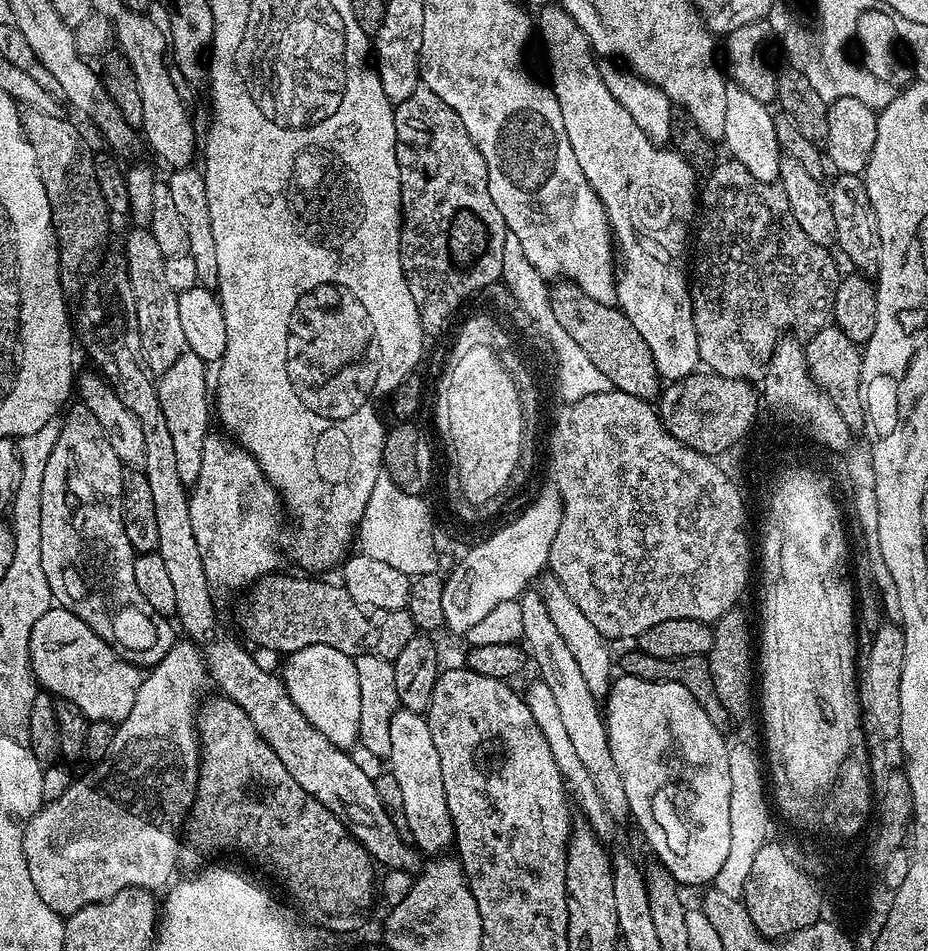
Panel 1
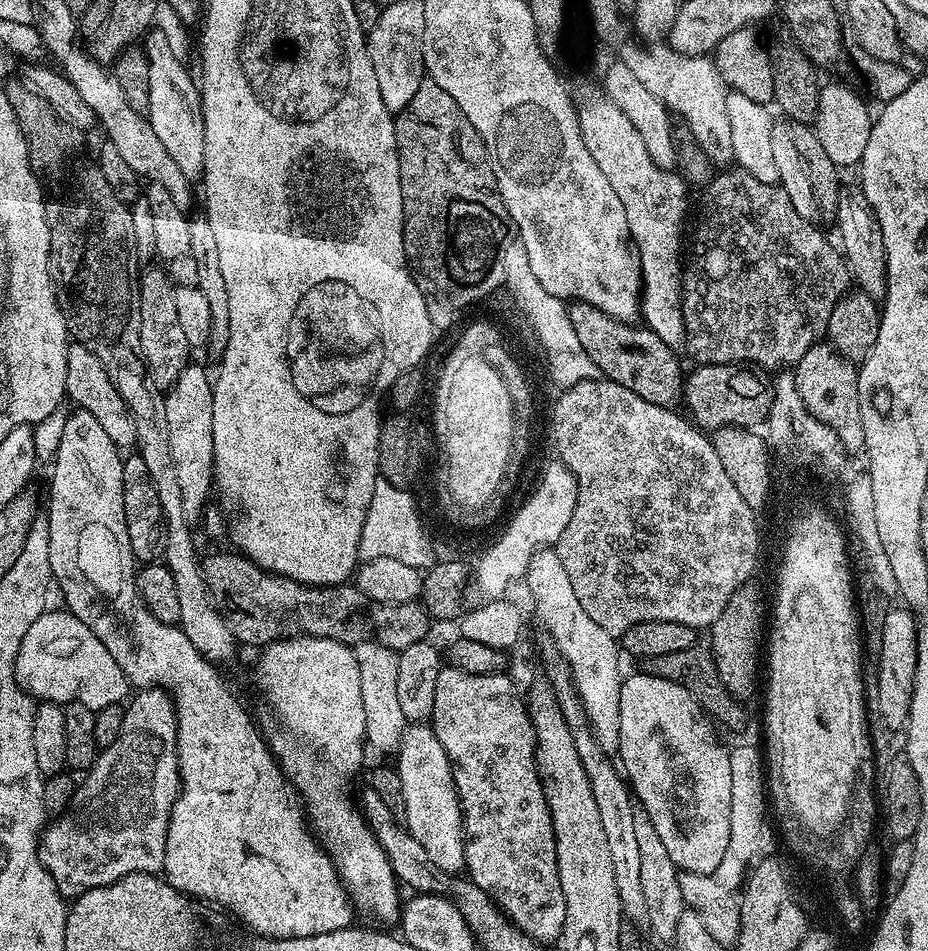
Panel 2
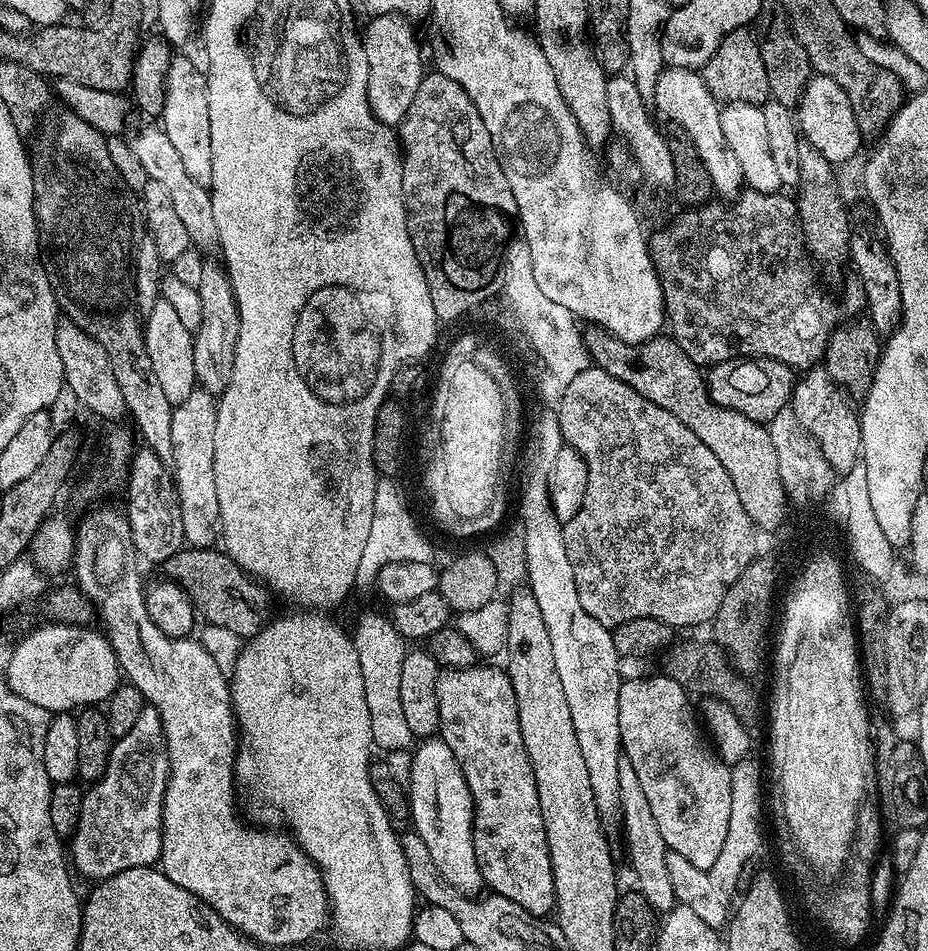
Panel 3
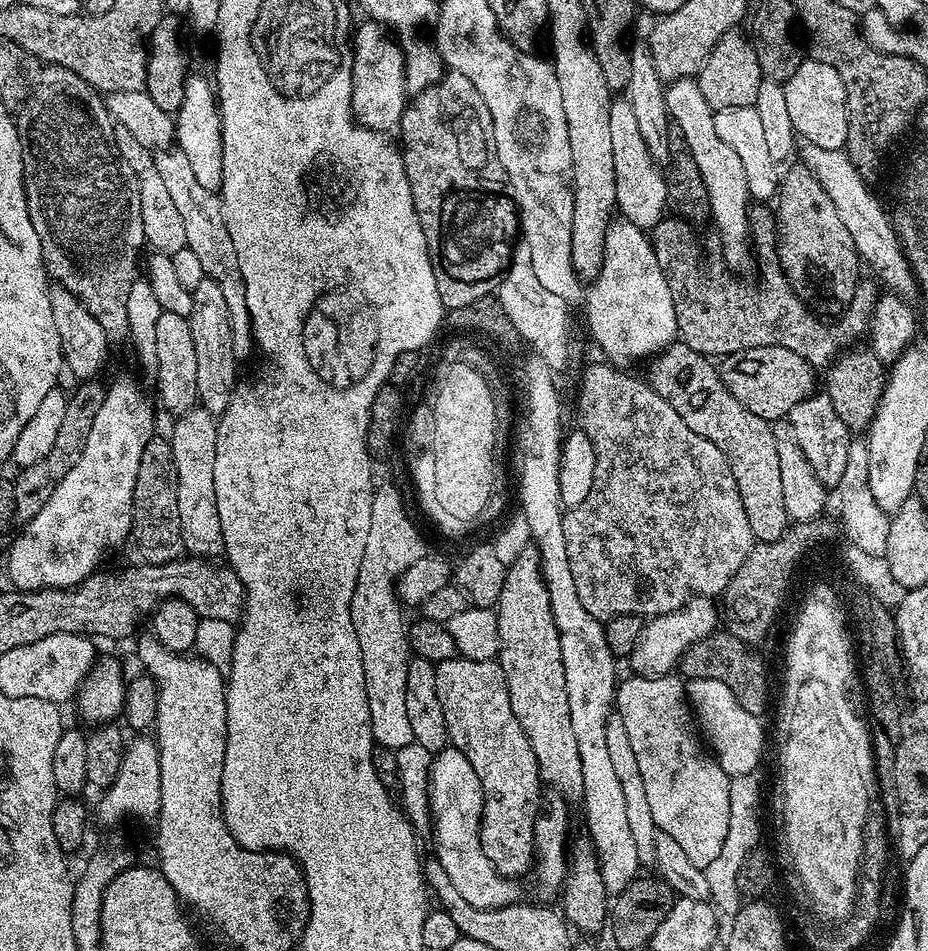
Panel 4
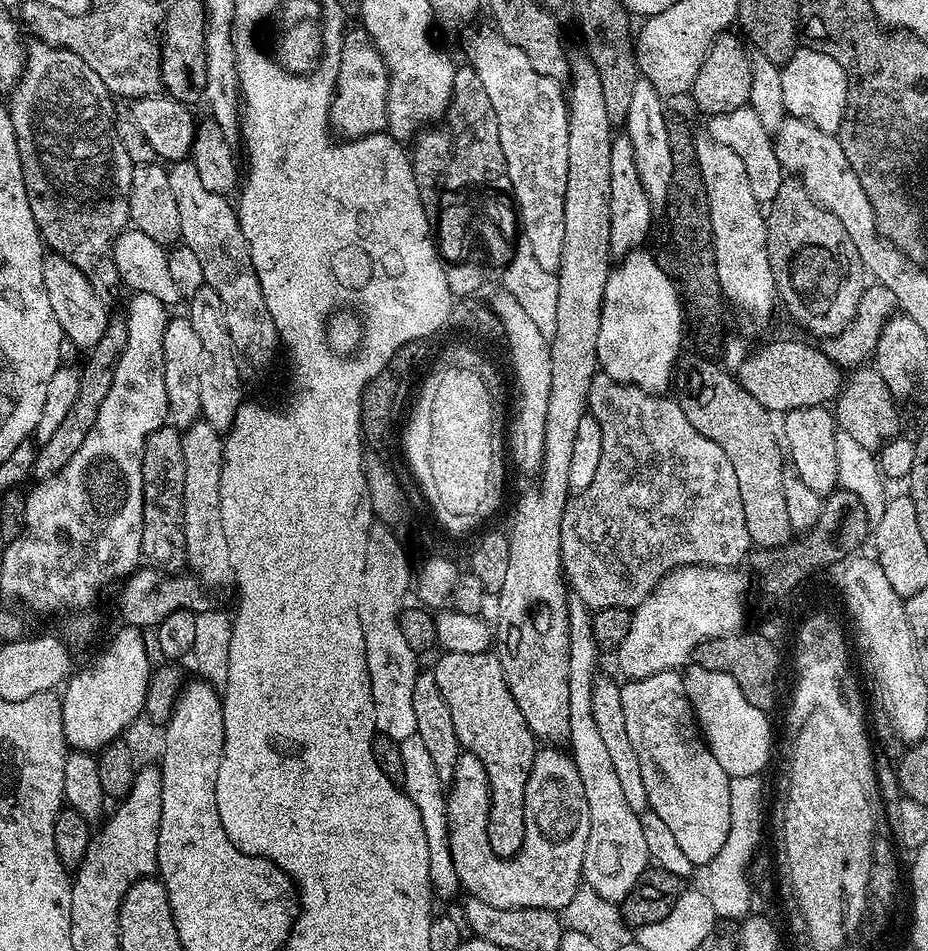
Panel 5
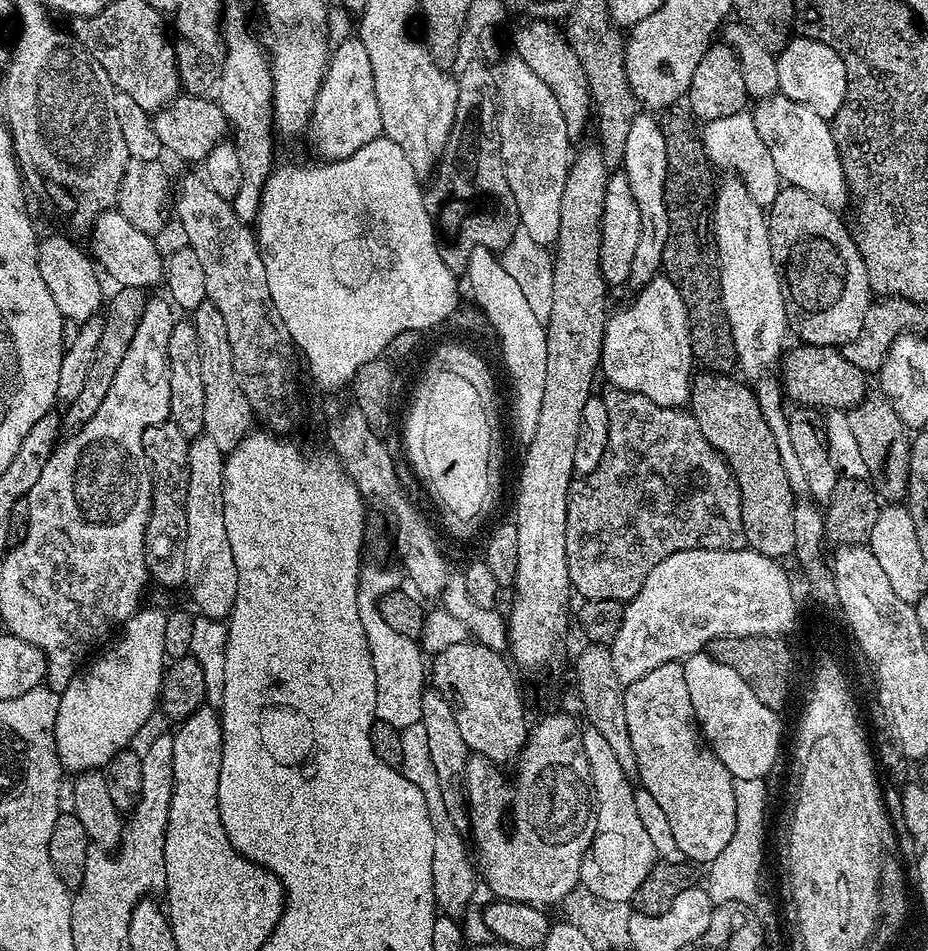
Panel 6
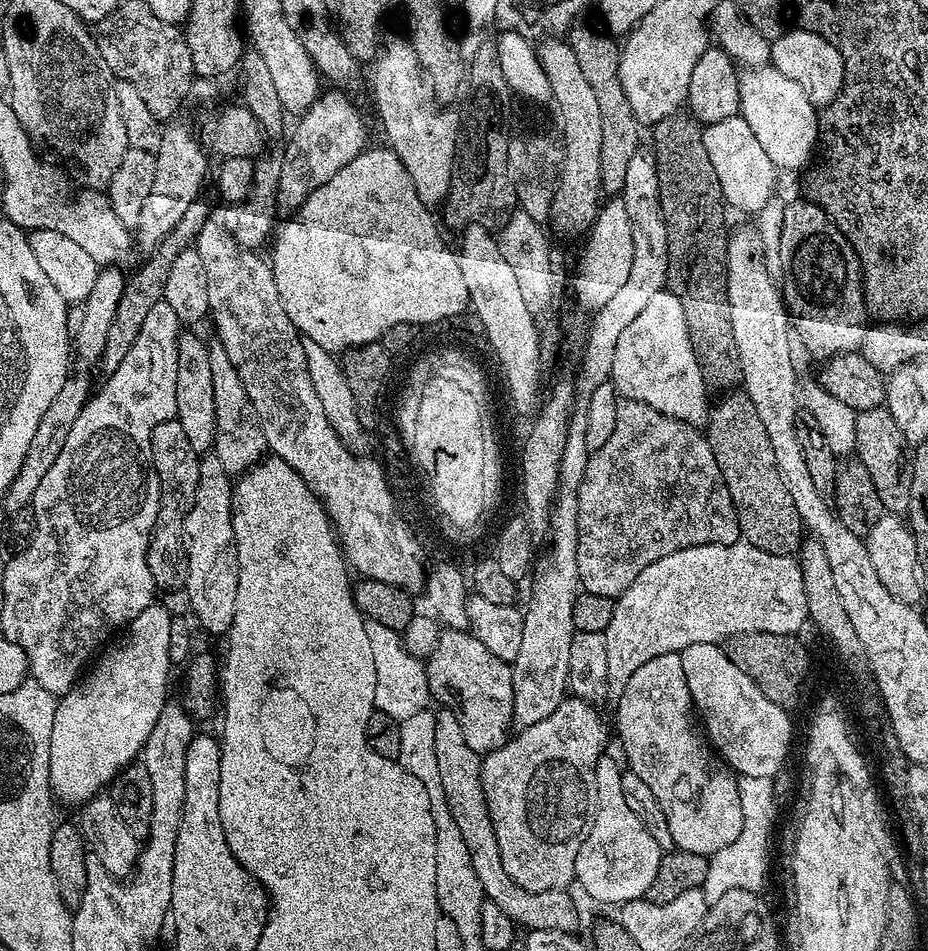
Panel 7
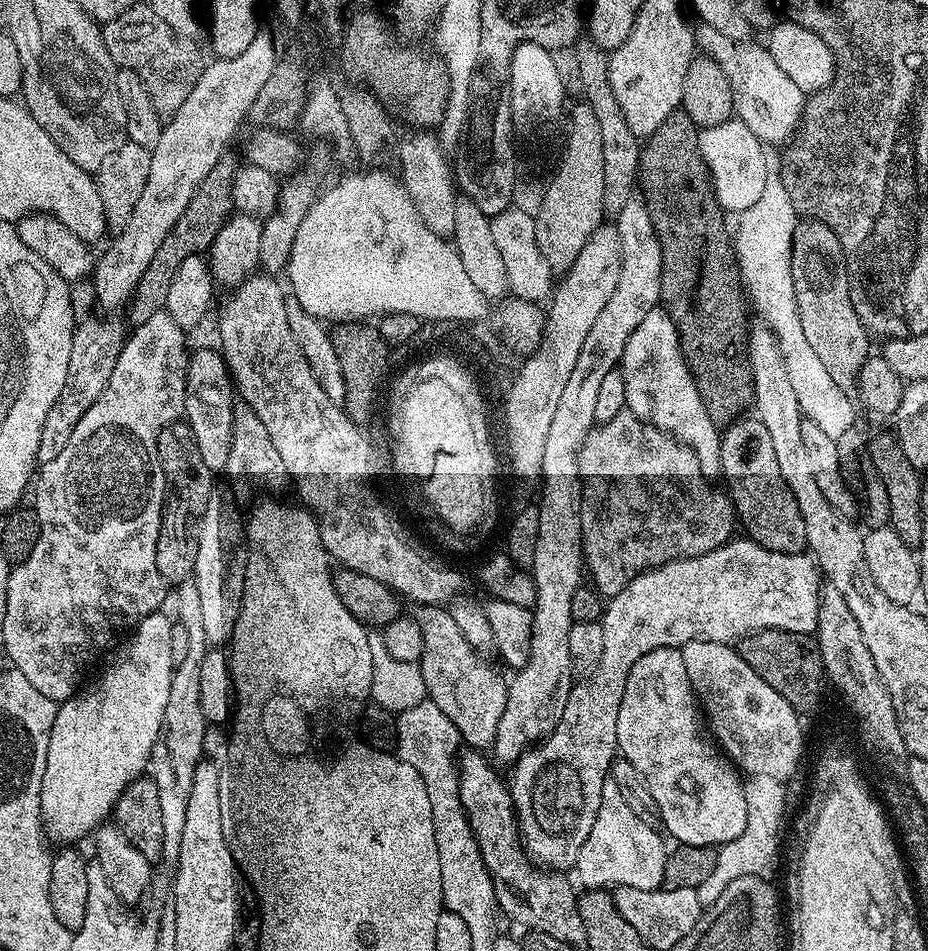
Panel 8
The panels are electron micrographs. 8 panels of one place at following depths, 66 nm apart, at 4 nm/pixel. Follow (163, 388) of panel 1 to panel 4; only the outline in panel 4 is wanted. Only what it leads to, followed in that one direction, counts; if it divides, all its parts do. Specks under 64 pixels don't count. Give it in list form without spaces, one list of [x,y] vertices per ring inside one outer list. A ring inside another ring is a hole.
[[[197,406],[186,414],[175,417],[170,443],[174,470],[178,478],[178,514],[182,522],[184,550],[192,558],[220,558],[224,556],[222,522],[218,518],[218,498],[214,498],[214,446],[216,445],[217,417],[211,416],[203,406]]]

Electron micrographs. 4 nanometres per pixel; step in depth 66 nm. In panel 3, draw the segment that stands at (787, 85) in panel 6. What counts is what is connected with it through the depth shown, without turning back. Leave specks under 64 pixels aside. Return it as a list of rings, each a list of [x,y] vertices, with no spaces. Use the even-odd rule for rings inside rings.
[[[813,75],[808,81],[806,90],[800,95],[800,102],[794,109],[796,123],[801,137],[822,154],[834,166],[841,166],[847,160],[856,156],[860,148],[860,128],[862,129],[861,117],[854,114],[854,106],[850,106],[850,98],[846,98],[846,90],[834,82],[834,78]]]

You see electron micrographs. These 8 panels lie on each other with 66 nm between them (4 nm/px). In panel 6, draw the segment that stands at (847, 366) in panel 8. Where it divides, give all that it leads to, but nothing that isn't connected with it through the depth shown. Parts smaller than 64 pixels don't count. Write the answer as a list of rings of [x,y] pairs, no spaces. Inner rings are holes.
[[[781,187],[766,215],[770,234],[770,254],[780,275],[789,329],[794,336],[796,332],[797,341],[817,344],[819,348],[842,349],[858,336],[867,308],[874,300],[874,293],[867,280],[866,263],[859,253],[855,235],[850,231],[849,225],[847,228],[840,221],[841,213],[837,209],[826,206],[820,201],[819,196],[806,194],[806,190],[801,188]]]

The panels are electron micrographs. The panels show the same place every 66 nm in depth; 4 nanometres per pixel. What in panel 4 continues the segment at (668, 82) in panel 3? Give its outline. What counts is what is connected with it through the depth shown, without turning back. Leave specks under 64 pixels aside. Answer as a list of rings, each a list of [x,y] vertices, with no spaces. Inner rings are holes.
[[[695,79],[671,81],[665,87],[664,97],[671,123],[682,130],[686,146],[706,182],[706,194],[710,198],[711,223],[716,223],[716,232],[720,235],[719,251],[725,264],[736,274],[744,274],[754,264],[754,245],[752,242],[752,225],[750,223],[750,197],[746,186],[746,173],[738,153],[714,130],[714,110],[702,98],[702,90]]]

